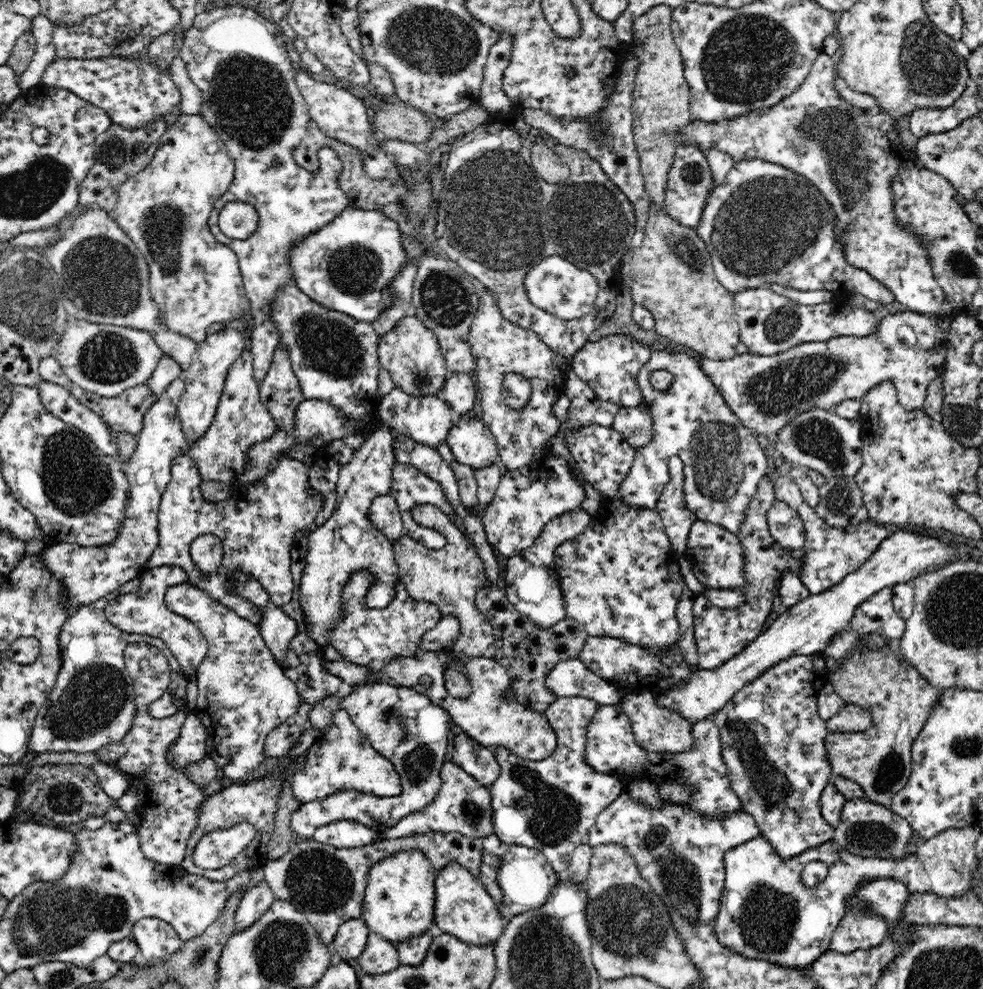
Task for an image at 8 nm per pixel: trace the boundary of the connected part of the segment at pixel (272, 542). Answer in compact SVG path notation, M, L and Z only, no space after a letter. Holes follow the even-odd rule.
M184 454L172 459L171 481L161 494L157 512L158 548L148 559L145 571L162 566L182 568L190 583L258 626L261 624L261 610L244 597L230 593L226 578L237 571L248 573L268 591L272 605L281 607L290 602L294 588L290 573L291 544L298 532L304 531L314 523L316 514L324 504L324 497L321 493L308 493L311 485L306 465L288 456L280 459L267 481L254 482L248 486L236 484L231 495L217 503L204 500L200 494L201 482L198 467L192 458ZM201 534L217 536L223 546L222 564L212 575L200 573L194 567L190 554L190 543Z

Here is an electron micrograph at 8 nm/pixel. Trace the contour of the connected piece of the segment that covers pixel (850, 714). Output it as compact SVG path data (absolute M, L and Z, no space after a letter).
M845 703L832 718L826 720L826 726L829 732L862 732L872 726L872 713L866 707Z

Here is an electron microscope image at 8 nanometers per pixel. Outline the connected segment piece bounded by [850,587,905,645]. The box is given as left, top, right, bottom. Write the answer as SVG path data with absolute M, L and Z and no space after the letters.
M885 587L861 602L850 620L851 629L861 635L878 633L896 645L903 637L905 620L894 610L892 599L891 588Z

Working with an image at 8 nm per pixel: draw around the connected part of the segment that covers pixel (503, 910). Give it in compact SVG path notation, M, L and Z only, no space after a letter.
M510 845L508 852L501 859L497 881L503 894L503 900L499 906L500 915L504 917L503 920L507 923L518 914L544 906L550 898L551 890L560 880L560 876L550 866L546 857L531 847Z

